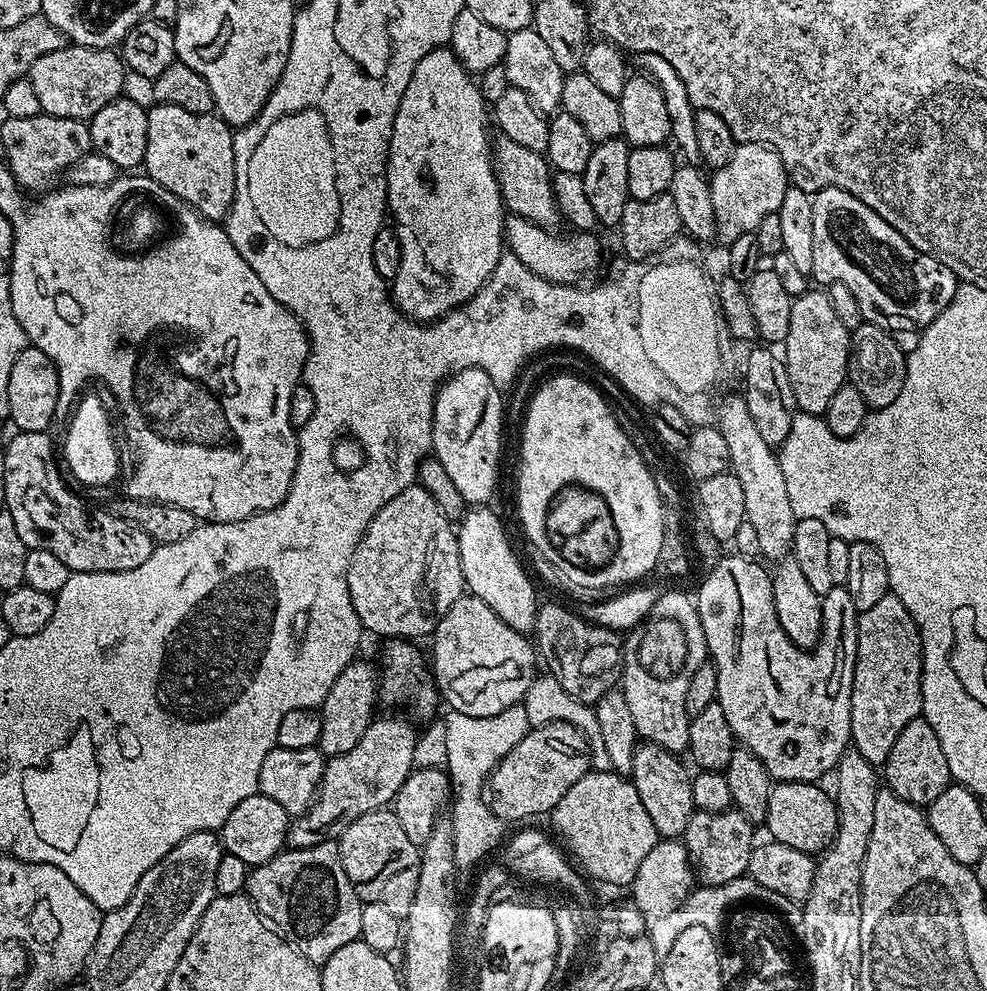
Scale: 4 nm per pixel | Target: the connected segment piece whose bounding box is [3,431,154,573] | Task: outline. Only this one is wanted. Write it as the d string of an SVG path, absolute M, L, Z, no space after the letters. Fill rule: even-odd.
M22 432L13 440L7 441L4 452L4 504L3 507L13 516L22 537L29 548L45 548L66 562L69 573L74 572L121 572L134 570L150 558L154 541L146 530L125 520L123 515L111 516L108 512L88 512L88 508L64 485L60 472L56 469L58 456L52 453L52 440L48 432Z

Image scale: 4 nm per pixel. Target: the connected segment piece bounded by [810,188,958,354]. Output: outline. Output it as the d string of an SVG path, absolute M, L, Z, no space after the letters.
M823 188L812 196L814 206L814 266L810 273L817 285L827 286L834 282L846 282L858 298L858 306L862 306L865 321L875 322L882 330L886 330L898 342L898 346L906 354L918 346L922 334L950 306L956 293L957 278L948 267L938 262L930 254L919 252L890 222L886 222L870 206L863 204L854 194L841 188Z

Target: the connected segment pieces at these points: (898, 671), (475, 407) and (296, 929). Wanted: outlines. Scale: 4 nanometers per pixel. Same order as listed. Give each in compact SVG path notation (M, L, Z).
M890 590L870 610L859 613L856 617L856 661L852 675L852 693L850 694L850 730L852 731L851 747L866 762L883 766L890 758L890 750L898 734L902 734L906 722L914 722L924 706L922 702L922 638L920 627L910 618L910 610Z
M467 368L453 372L436 392L434 414L432 415L431 455L442 462L446 475L452 479L455 488L462 493L465 505L484 506L496 492L500 480L500 447L504 444L504 400L502 390L492 381L490 374L481 368Z
M327 840L309 848L288 848L249 871L246 895L261 916L312 964L323 966L337 950L360 939L364 904L342 870L340 845Z

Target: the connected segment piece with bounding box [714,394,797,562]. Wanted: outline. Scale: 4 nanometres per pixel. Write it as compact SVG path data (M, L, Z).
M743 395L728 396L721 404L719 401L714 412L714 422L730 449L730 471L742 485L746 501L744 518L750 522L750 526L754 526L758 534L760 556L765 561L779 562L792 551L794 526L797 522L794 510L790 510L790 493L786 490L786 477L782 475L779 455L758 435L754 418L750 418L750 410L746 410Z

